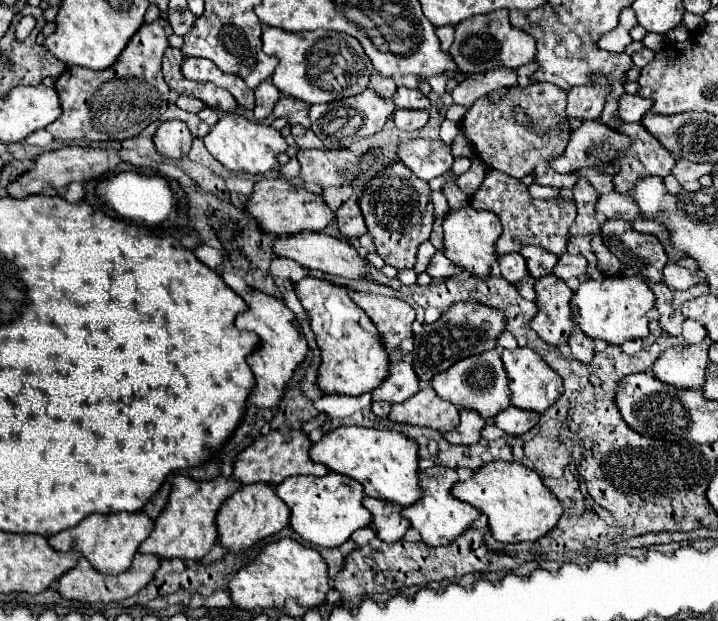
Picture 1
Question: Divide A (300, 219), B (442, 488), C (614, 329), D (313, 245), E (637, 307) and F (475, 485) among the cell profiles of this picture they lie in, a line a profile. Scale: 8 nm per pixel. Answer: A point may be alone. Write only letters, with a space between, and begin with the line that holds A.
A
B
C E
D
F

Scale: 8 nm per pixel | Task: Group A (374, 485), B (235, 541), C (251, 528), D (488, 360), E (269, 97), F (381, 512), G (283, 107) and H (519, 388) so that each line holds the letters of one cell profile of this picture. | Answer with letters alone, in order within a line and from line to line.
A
B C
D
E
F
G
H

